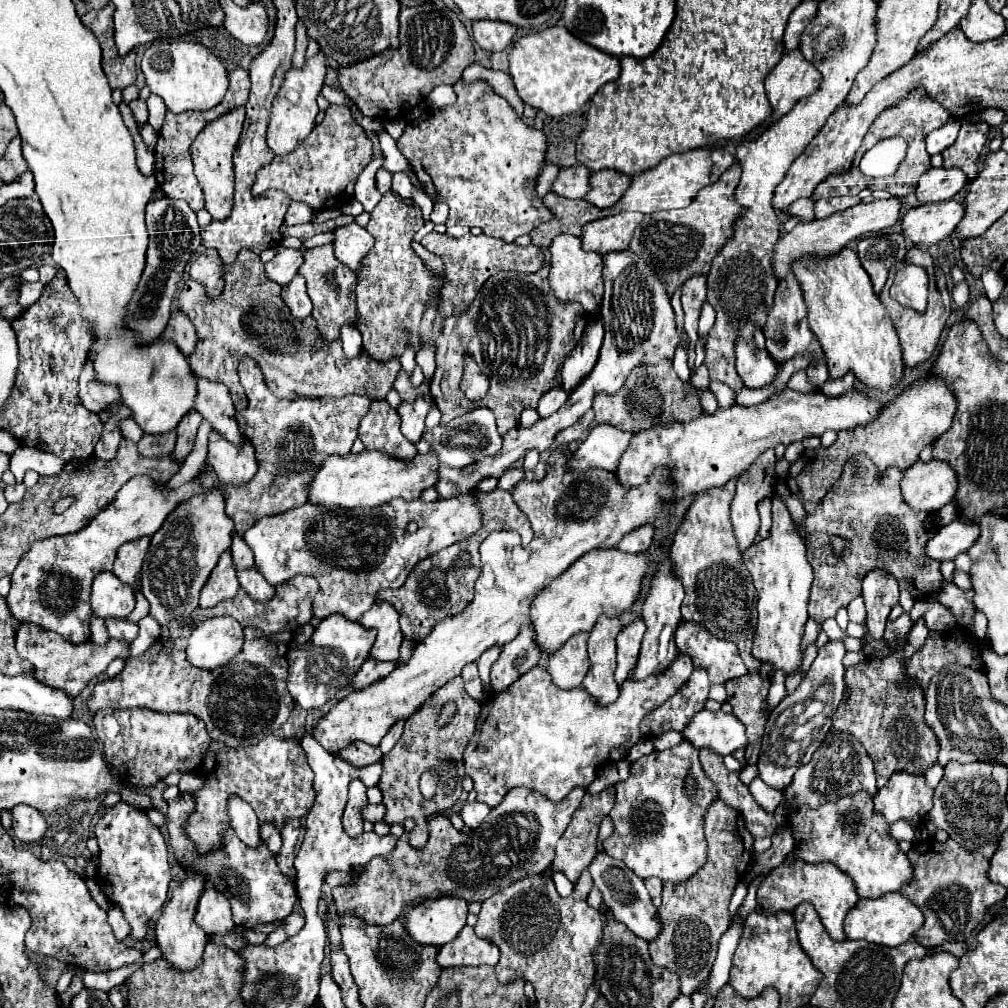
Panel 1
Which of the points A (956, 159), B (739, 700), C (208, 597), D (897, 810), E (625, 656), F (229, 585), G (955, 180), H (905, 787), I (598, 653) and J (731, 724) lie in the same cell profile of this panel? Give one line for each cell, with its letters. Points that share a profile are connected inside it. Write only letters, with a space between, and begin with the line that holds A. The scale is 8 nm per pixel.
A
B
C F
D H
E
G
I
J

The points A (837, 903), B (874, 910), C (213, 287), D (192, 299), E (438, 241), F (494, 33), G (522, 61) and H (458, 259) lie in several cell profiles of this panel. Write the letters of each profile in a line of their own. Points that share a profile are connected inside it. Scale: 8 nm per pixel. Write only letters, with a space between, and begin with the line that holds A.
A
B
C
D
E H
F
G

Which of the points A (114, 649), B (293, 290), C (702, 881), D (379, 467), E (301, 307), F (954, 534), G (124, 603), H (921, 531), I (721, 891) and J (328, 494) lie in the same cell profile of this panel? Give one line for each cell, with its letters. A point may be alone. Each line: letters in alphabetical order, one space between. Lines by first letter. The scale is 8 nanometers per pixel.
A
B E
C I
D J
F
G
H

